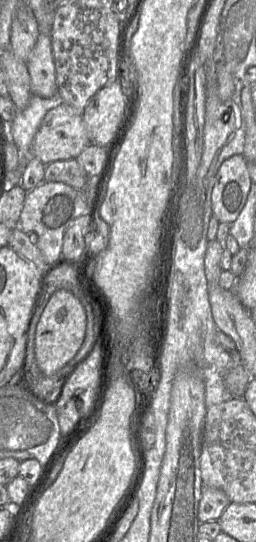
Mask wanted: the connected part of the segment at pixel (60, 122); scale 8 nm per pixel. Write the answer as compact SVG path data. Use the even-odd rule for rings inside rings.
M63 102L44 116L32 144L31 156L45 165L75 159L90 143L82 113Z

